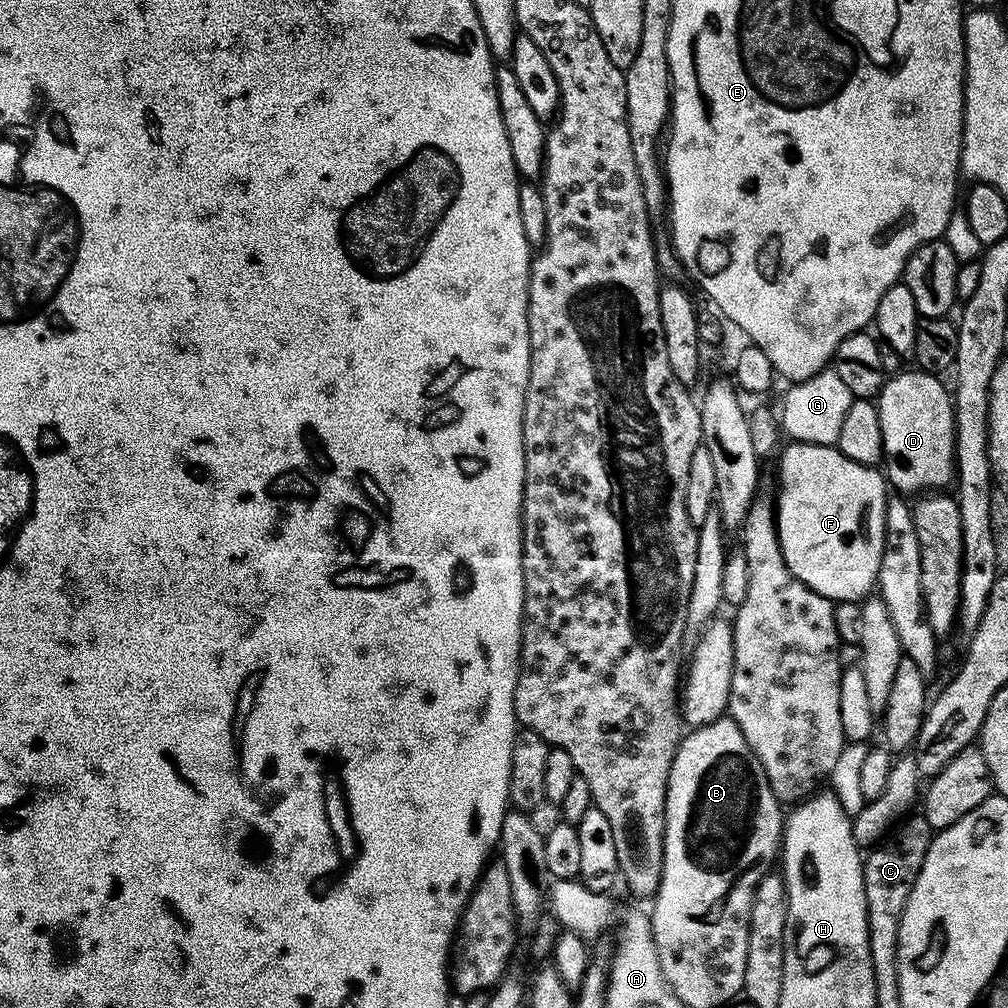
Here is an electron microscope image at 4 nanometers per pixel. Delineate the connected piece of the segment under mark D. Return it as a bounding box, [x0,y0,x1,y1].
[875,370,956,494]

